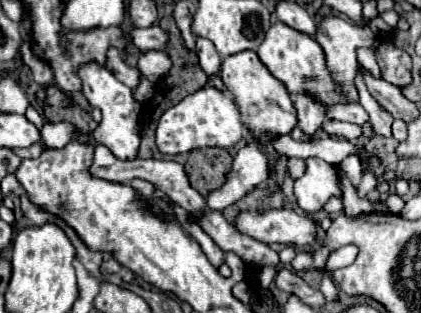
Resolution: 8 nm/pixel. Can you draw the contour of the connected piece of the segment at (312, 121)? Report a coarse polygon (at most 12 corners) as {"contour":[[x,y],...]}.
{"contour":[[307,95],[295,97],[299,129],[315,139],[325,113]]}

